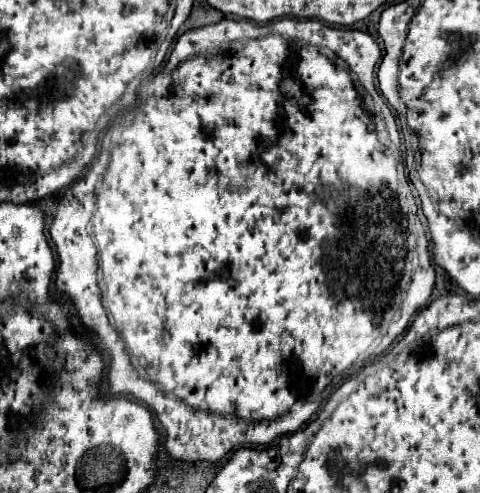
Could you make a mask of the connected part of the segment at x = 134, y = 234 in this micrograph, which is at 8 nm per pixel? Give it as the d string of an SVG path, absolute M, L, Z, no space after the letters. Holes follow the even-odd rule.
M286 18L281 19L280 22L272 22L270 28L274 28L274 32L278 32L278 34L264 36L264 30L262 30L262 38L260 38L260 24L246 22L246 20L240 20L240 22L236 22L236 20L222 20L218 24L204 26L204 28L198 28L198 30L188 30L186 34L182 34L178 38L172 54L170 54L168 64L154 76L154 80L146 88L142 88L140 100L138 100L136 108L130 109L125 113L122 122L114 122L107 129L102 141L101 151L96 159L93 160L88 174L82 180L78 180L76 184L72 184L66 190L64 198L58 202L56 212L54 212L52 230L50 230L52 242L54 242L56 252L58 252L58 260L60 260L60 264L58 264L58 269L56 270L56 288L74 300L82 324L102 340L104 350L106 350L108 360L110 360L110 372L108 372L108 390L110 390L110 394L113 396L134 396L134 398L138 398L139 401L144 402L146 406L150 406L154 410L154 414L158 416L160 424L164 426L164 434L166 434L164 448L176 460L190 460L190 462L194 462L194 460L208 460L208 462L216 462L224 454L228 454L230 450L238 450L242 446L270 446L278 436L284 436L284 434L290 434L290 432L298 430L304 422L308 422L312 418L312 414L284 414L284 410L292 410L292 406L296 406L296 402L319 402L317 412L325 409L325 415L330 416L332 410L350 392L354 392L360 386L364 386L362 380L366 376L374 374L376 370L380 370L382 366L386 366L388 362L392 362L396 358L396 355L406 350L392 349L392 341L400 336L401 333L404 333L414 318L414 314L422 306L426 306L426 302L429 301L432 294L432 288L435 287L435 269L433 263L430 262L430 256L428 256L428 240L426 240L424 230L422 230L422 224L420 224L420 220L416 216L416 210L418 208L416 208L414 196L410 188L408 188L404 161L402 154L400 154L401 136L394 115L385 102L384 96L380 94L380 91L376 87L374 67L376 66L376 62L380 60L380 48L378 48L378 44L366 32L332 28L332 26L328 26L328 24L320 22L320 20ZM94 168L100 168L102 170L102 174L98 174L100 178L94 178Z

